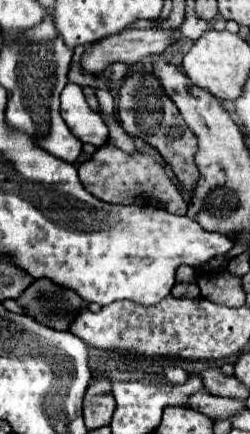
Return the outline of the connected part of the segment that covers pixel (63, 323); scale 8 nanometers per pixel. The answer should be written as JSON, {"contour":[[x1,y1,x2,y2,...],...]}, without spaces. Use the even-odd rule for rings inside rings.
{"contour":[[36,279,18,297,18,303,24,307,26,315,62,331,70,327,78,311,84,307,84,301,72,289,64,289,50,279]]}

